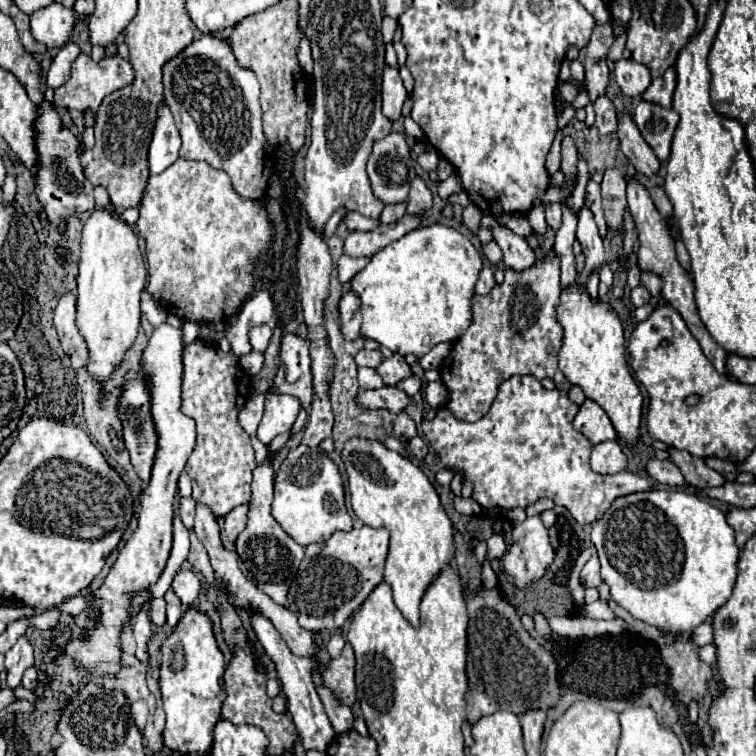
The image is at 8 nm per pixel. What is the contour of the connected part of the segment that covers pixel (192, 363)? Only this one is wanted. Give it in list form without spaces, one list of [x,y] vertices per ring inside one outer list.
[[[195,339],[189,343],[183,351],[183,407],[181,411],[195,419],[197,423],[197,443],[193,453],[189,455],[189,461],[185,465],[187,475],[191,477],[193,483],[193,499],[197,503],[205,503],[213,511],[217,519],[225,517],[233,507],[245,505],[251,497],[251,469],[255,467],[255,457],[253,457],[253,447],[251,439],[245,433],[245,429],[239,425],[239,413],[243,411],[249,393],[251,393],[251,383],[249,377],[243,373],[239,367],[239,359],[229,351],[221,351],[215,345],[207,345],[201,339]]]

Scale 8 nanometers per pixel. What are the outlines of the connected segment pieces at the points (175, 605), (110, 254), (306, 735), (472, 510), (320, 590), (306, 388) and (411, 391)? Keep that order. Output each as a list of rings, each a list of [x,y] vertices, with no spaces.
[[[169,589],[165,593],[165,601],[167,601],[167,629],[173,629],[173,627],[177,627],[181,615],[183,615],[183,607],[181,607],[179,597],[173,593],[173,589]]]
[[[105,209],[93,211],[83,227],[81,239],[75,323],[89,347],[87,373],[99,385],[105,385],[107,379],[121,367],[125,355],[135,343],[141,317],[139,295],[145,289],[145,279],[145,261],[137,245],[137,235],[131,227],[125,221],[115,219]]]
[[[251,613],[251,625],[253,625],[253,631],[257,635],[257,639],[261,641],[261,645],[265,647],[267,655],[275,661],[277,665],[277,673],[279,673],[279,681],[281,681],[281,687],[283,687],[283,693],[287,695],[287,711],[291,713],[293,721],[295,721],[295,727],[299,731],[299,737],[301,737],[301,743],[303,747],[309,751],[309,749],[315,749],[319,753],[327,753],[329,749],[329,743],[333,743],[333,739],[337,737],[327,715],[325,715],[325,709],[323,709],[323,703],[317,695],[317,689],[315,689],[315,683],[313,683],[313,669],[317,667],[313,659],[309,657],[297,657],[289,651],[289,647],[285,645],[285,641],[281,639],[279,631],[267,621],[263,619],[261,615],[257,613]]]
[[[455,497],[455,509],[461,515],[475,515],[481,511],[481,507],[473,499],[463,499],[463,497]]]
[[[353,527],[351,531],[333,533],[323,543],[305,547],[305,557],[289,587],[289,609],[299,617],[299,625],[313,633],[341,627],[369,597],[383,579],[383,563],[387,557],[387,529]]]
[[[293,333],[283,335],[279,359],[281,361],[273,377],[273,388],[280,394],[297,397],[301,401],[301,407],[307,409],[313,397],[309,343]]]
[[[411,375],[411,377],[403,379],[403,381],[399,381],[399,383],[397,383],[397,387],[399,387],[399,389],[403,389],[409,397],[413,397],[417,391],[421,391],[421,377]]]

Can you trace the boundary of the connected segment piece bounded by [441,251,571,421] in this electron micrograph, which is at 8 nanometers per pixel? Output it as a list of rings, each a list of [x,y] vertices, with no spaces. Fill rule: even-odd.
[[[555,251],[545,255],[543,259],[537,259],[531,267],[523,271],[515,271],[511,267],[505,269],[505,281],[497,283],[491,293],[487,295],[475,295],[473,297],[473,323],[471,327],[457,339],[447,359],[441,363],[441,379],[445,387],[449,389],[449,401],[447,407],[457,419],[463,421],[479,421],[491,407],[497,387],[509,379],[511,375],[533,375],[539,381],[549,377],[555,381],[557,389],[569,391],[571,383],[565,379],[561,369],[557,367],[557,353],[561,347],[561,325],[555,319],[555,309],[559,305],[559,293],[561,293],[561,259]]]

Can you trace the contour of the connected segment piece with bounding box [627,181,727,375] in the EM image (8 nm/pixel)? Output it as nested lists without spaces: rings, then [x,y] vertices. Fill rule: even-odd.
[[[629,181],[629,183],[627,183],[627,201],[629,201],[629,211],[631,211],[633,219],[635,219],[635,227],[637,227],[639,241],[641,241],[641,247],[639,247],[639,253],[637,253],[637,257],[639,257],[639,269],[641,269],[641,271],[651,271],[651,273],[655,273],[655,275],[659,275],[659,277],[663,279],[663,289],[661,289],[661,293],[659,293],[657,297],[651,297],[643,307],[637,309],[637,321],[643,321],[643,319],[647,319],[647,317],[651,315],[651,311],[661,303],[659,297],[679,297],[679,313],[683,313],[683,321],[687,323],[689,331],[691,331],[693,337],[699,341],[699,345],[701,345],[705,357],[707,357],[709,361],[713,361],[715,369],[717,369],[719,373],[727,375],[727,371],[725,371],[727,351],[715,343],[715,339],[707,333],[705,325],[701,323],[699,313],[695,313],[697,309],[695,309],[695,297],[693,297],[693,279],[691,279],[691,277],[681,269],[681,265],[677,263],[677,257],[675,257],[675,239],[671,237],[671,233],[669,233],[669,229],[667,229],[663,217],[661,217],[659,211],[655,209],[655,205],[653,205],[653,201],[651,201],[651,197],[649,197],[649,191],[647,191],[645,187],[641,187],[637,181]]]

